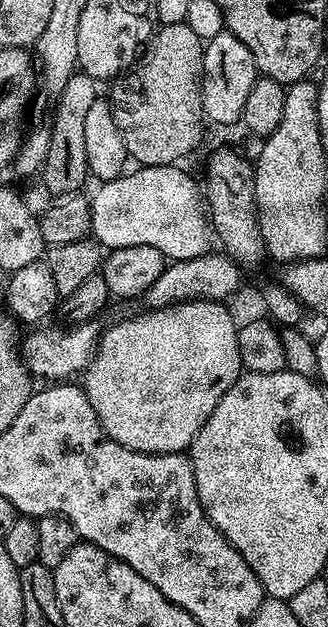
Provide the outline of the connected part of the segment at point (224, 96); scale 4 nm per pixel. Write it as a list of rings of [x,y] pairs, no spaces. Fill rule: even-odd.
[[[231,32],[215,35],[215,39],[204,42],[203,71],[201,72],[201,112],[206,122],[214,121],[217,125],[233,125],[241,121],[243,106],[247,104],[247,95],[255,87],[259,70],[255,59],[240,39]]]

